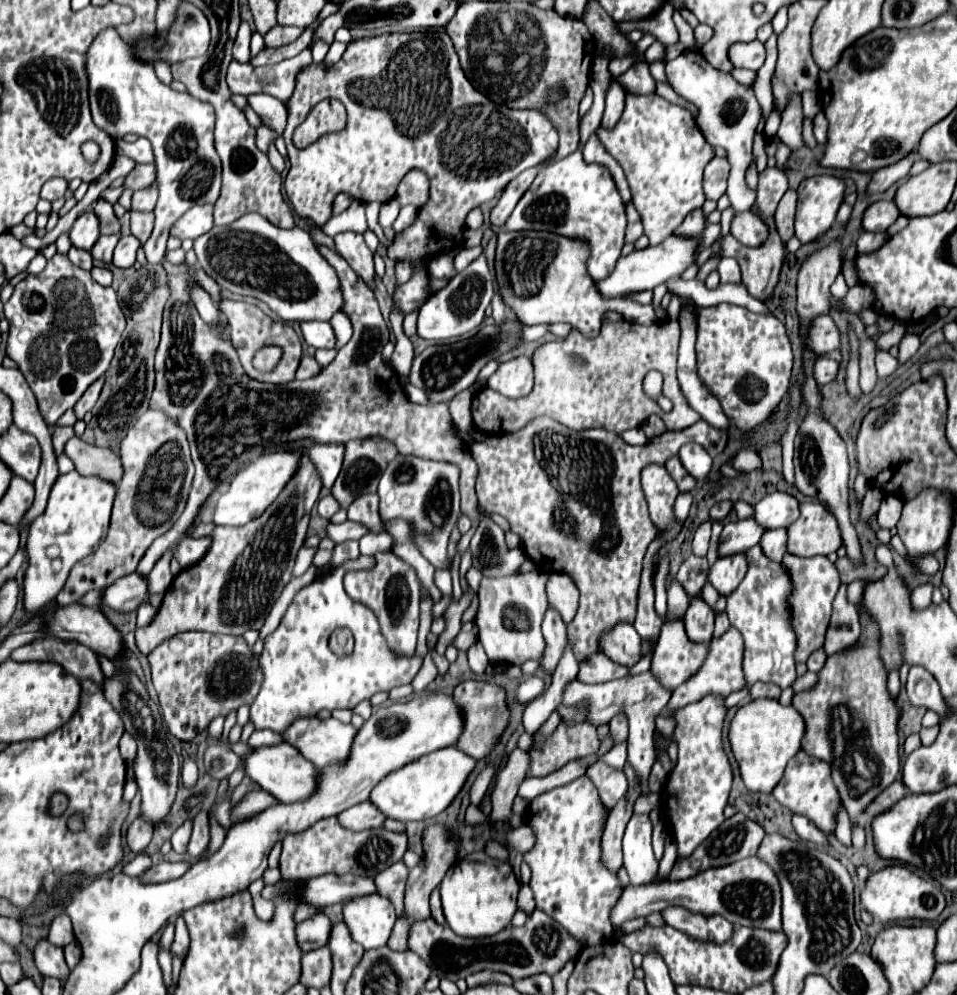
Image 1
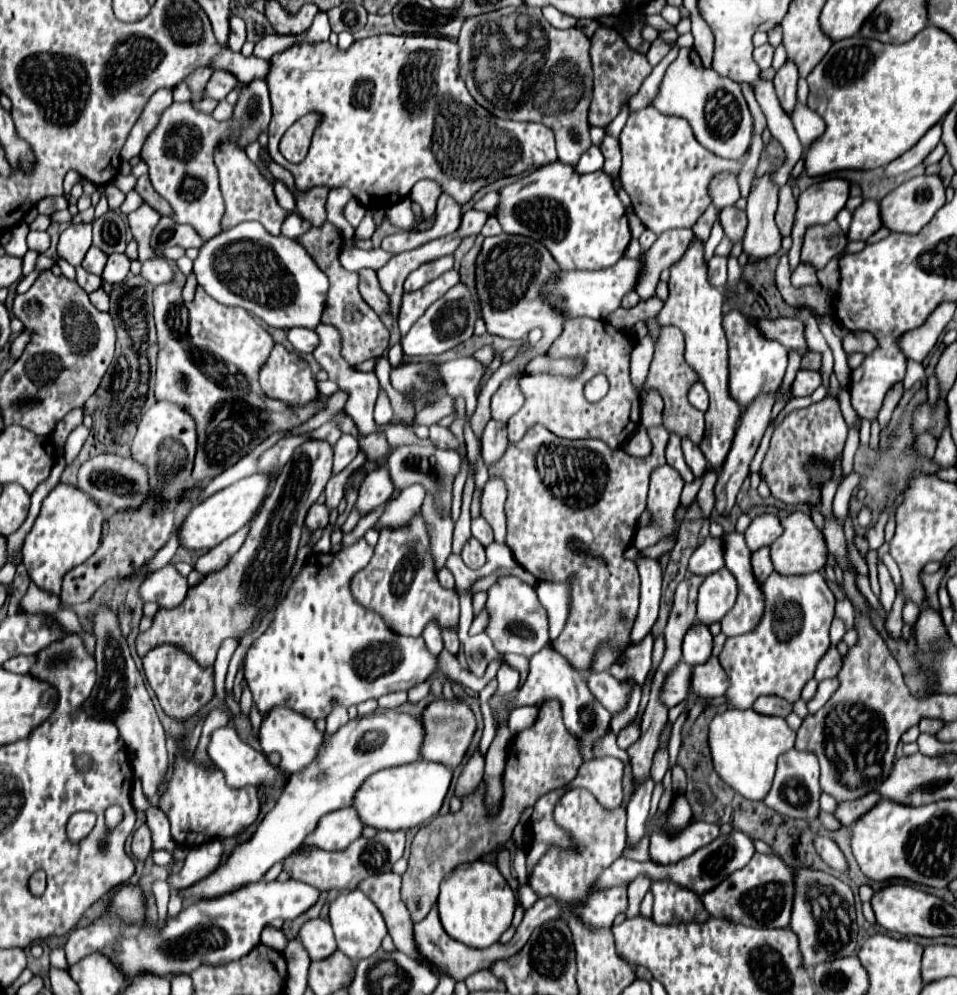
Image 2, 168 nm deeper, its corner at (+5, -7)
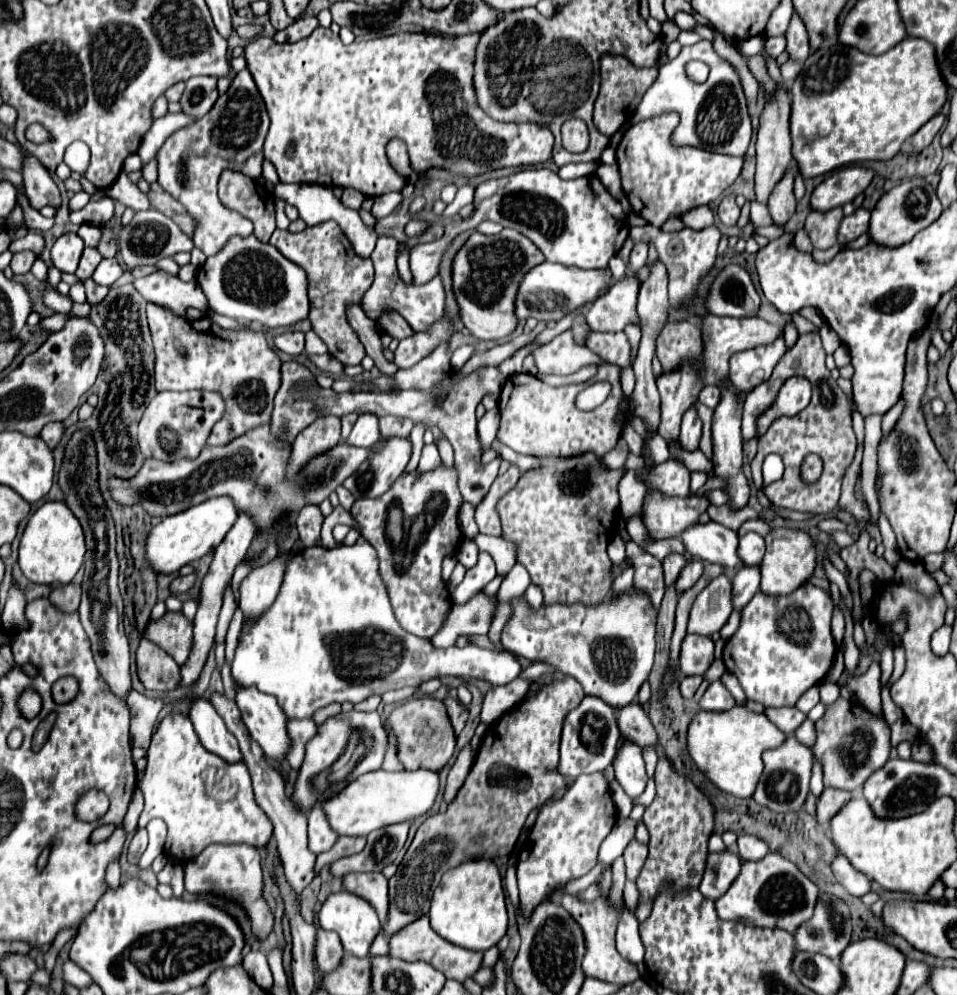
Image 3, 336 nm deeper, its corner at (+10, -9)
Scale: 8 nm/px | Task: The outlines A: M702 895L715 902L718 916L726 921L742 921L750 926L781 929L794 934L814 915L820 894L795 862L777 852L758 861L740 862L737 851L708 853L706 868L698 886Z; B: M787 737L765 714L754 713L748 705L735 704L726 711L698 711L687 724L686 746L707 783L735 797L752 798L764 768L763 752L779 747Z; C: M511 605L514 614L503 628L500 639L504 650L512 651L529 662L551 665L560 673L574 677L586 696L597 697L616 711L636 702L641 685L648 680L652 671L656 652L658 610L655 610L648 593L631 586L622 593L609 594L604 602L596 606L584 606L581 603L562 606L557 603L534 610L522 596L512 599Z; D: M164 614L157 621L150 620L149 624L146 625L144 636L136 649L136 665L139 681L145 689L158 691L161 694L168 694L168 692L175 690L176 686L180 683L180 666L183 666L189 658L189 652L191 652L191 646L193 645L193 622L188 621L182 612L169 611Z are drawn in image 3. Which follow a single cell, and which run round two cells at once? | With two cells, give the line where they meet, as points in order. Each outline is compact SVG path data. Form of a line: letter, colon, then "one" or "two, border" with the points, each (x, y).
A: two, border (742, 864), (740, 871), (728, 889), (714, 901)
B: one
C: one
D: two, border (143, 636), (160, 646), (180, 665)

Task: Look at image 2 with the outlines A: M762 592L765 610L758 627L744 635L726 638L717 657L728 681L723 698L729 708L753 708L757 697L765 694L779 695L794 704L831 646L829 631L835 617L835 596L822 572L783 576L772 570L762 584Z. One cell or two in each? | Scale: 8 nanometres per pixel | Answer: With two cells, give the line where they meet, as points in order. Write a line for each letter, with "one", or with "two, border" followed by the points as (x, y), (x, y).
A: one

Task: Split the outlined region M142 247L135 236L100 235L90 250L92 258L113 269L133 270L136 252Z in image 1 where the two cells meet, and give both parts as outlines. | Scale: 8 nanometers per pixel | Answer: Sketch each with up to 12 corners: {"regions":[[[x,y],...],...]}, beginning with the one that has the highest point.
{"regions":[[[100,235],[92,258],[111,267],[120,235]],[[120,236],[113,269],[133,270],[142,247],[135,236]]]}

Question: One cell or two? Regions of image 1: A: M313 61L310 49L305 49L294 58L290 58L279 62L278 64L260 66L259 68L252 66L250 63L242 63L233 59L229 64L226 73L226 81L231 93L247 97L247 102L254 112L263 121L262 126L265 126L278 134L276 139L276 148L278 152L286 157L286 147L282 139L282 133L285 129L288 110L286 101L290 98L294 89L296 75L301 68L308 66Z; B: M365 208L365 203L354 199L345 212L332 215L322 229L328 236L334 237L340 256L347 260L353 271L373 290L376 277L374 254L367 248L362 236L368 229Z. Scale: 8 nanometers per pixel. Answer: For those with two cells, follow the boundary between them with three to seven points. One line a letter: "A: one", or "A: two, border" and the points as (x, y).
A: two, border (247, 97), (262, 92), (273, 95), (285, 103)
B: two, border (361, 235), (358, 232), (347, 230), (339, 232), (334, 237)

